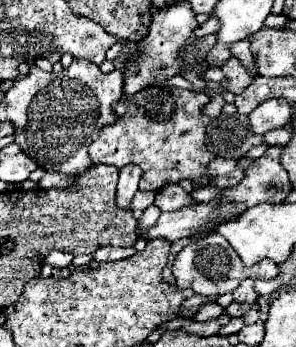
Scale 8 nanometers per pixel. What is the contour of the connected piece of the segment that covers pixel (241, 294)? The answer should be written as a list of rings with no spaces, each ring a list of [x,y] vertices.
[[[253,279],[241,281],[241,285],[233,291],[233,297],[235,297],[237,303],[253,303],[253,301],[257,301],[257,293],[253,289]]]

